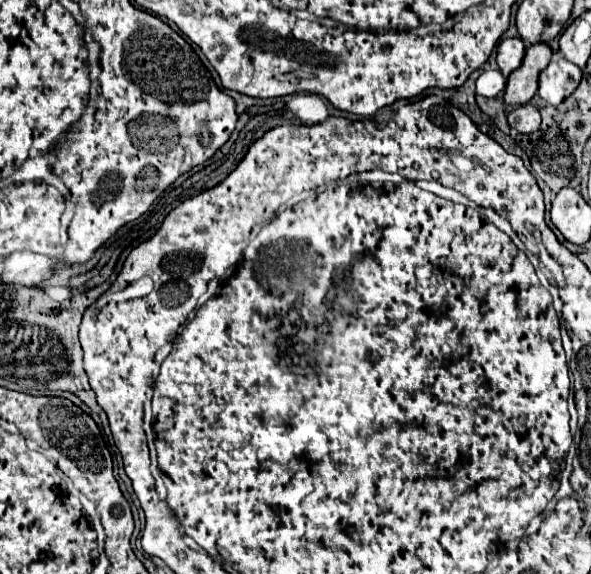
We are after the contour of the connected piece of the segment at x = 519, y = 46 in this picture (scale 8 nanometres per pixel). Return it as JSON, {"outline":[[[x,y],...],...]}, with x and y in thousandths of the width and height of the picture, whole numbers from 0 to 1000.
{"outline":[[[856,66],[843,77],[843,98],[839,98],[839,108],[846,115],[846,125],[853,132],[863,132],[866,122],[873,122],[883,108],[883,98],[887,98],[887,73],[883,66]]]}

